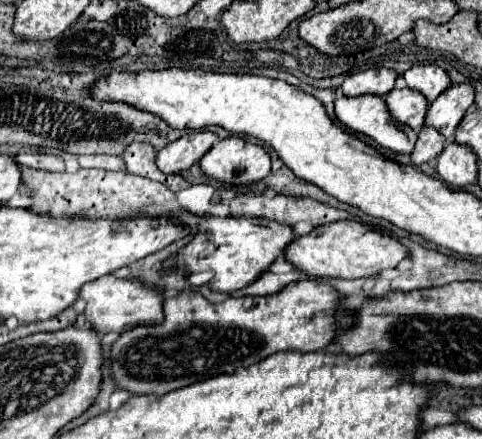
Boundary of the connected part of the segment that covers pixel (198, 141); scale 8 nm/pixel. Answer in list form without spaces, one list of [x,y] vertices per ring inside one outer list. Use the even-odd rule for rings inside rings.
[[[208,130],[182,136],[158,152],[156,164],[164,174],[176,174],[188,170],[196,160],[200,160],[212,148],[216,138],[218,136]]]

